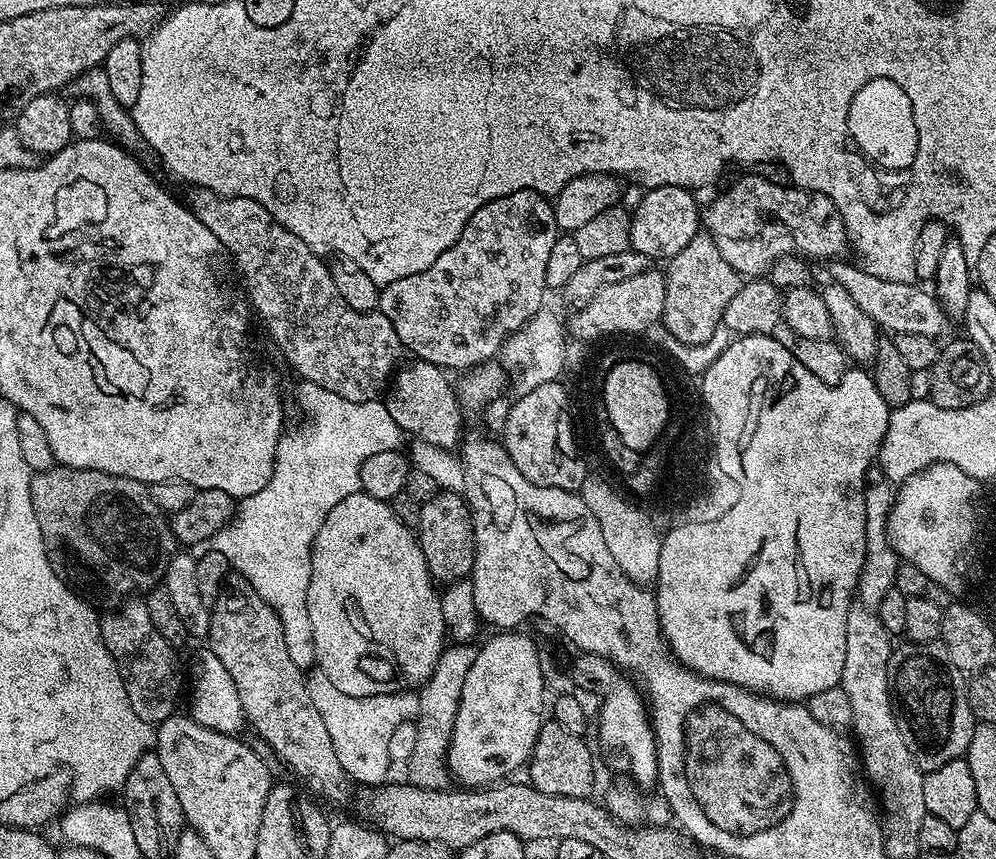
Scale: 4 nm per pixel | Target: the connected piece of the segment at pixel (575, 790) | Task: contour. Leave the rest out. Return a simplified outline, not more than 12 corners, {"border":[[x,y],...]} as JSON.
{"border":[[548,718],[527,779],[542,794],[588,798],[596,764],[584,736]]}

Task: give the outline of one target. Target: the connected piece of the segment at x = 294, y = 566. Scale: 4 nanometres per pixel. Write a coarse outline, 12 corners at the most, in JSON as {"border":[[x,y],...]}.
{"border":[[301,383],[308,424],[270,482],[189,547],[226,554],[316,661],[308,592],[322,522],[402,433],[379,399]]}

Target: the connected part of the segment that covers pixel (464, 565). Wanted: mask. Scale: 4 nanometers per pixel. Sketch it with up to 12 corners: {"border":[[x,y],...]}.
{"border":[[461,493],[421,503],[418,541],[441,585],[471,577],[472,512]]}

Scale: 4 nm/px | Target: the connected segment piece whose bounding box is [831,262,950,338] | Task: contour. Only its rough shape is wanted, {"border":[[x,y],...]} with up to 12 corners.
{"border":[[836,262],[831,279],[888,334],[950,327],[931,291]]}

